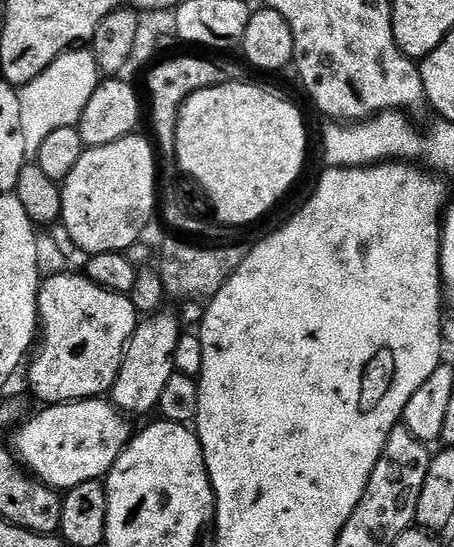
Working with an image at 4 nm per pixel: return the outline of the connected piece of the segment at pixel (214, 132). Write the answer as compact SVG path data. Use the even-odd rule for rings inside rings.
M223 83L216 87L208 87L196 91L182 105L182 110L178 116L178 126L174 136L174 157L178 165L194 180L193 184L201 189L210 200L210 208L214 210L214 216L218 218L223 226L226 225L250 225L253 221L258 221L294 184L298 181L298 176L302 173L302 168L306 165L306 125L302 122L302 113L290 101L285 101L282 97L277 97L274 93L269 93L266 89L261 89L258 85L229 85Z

